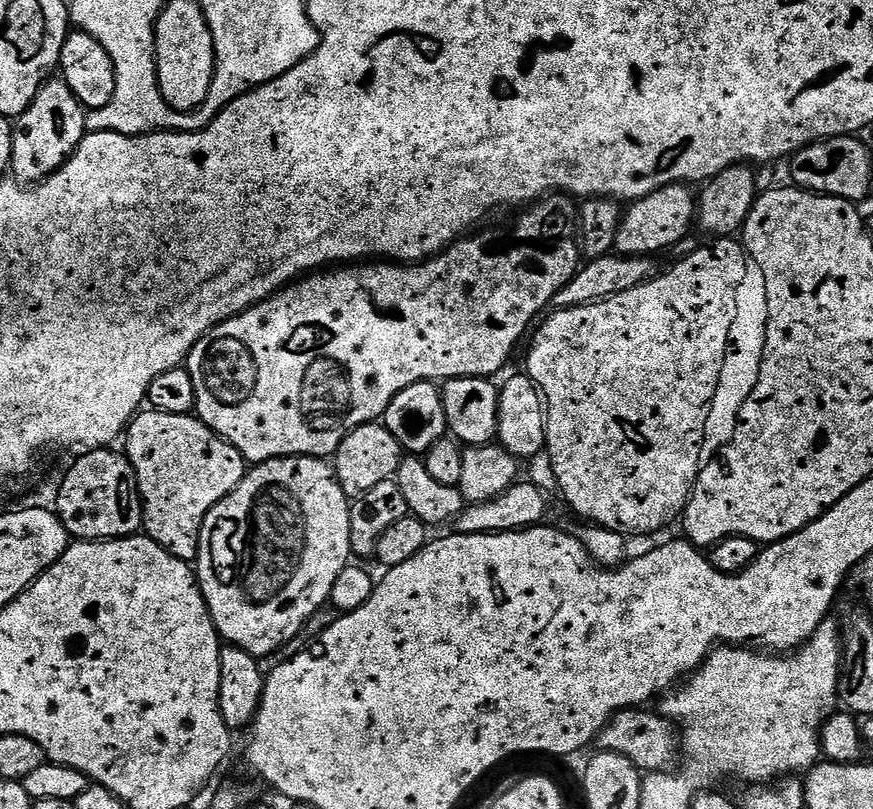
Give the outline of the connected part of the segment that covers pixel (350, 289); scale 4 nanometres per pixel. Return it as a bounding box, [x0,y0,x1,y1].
[186,194,582,465]

